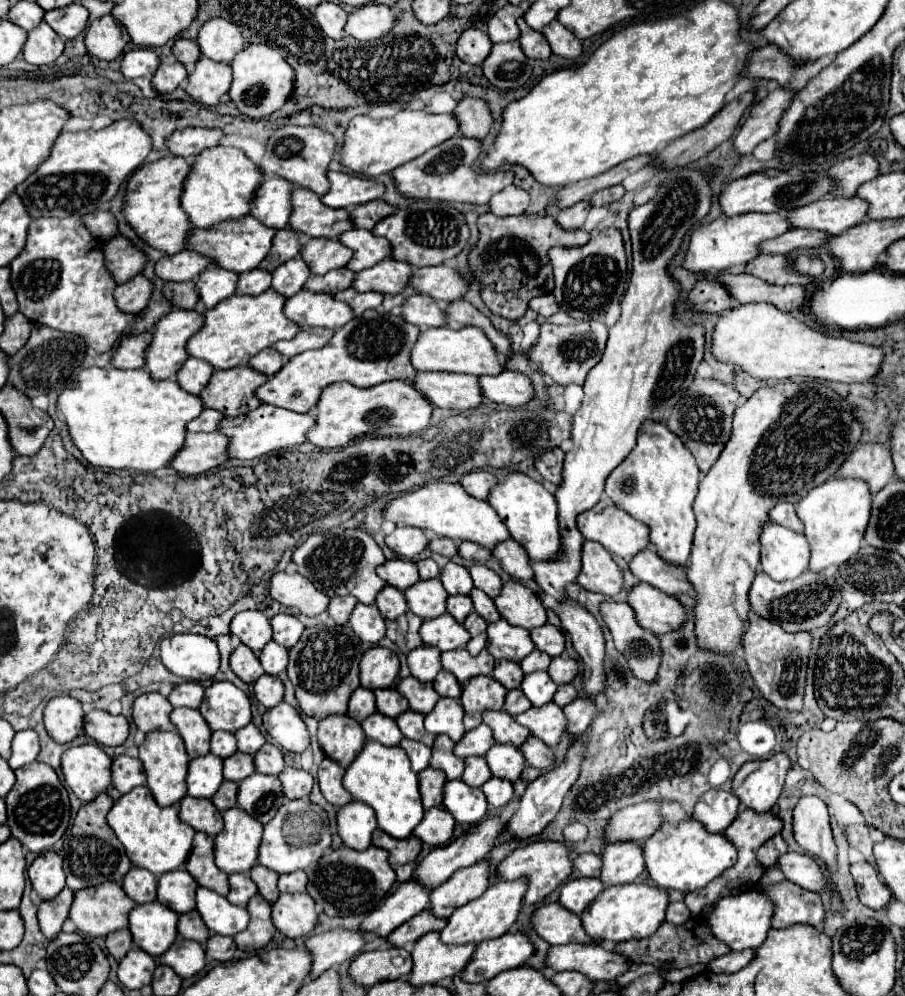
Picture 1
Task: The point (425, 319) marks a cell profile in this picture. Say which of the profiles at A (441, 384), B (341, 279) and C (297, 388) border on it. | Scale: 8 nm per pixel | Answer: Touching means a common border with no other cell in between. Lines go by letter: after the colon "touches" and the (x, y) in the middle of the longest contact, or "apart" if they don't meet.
A: apart
B: apart
C: touches (409, 322)

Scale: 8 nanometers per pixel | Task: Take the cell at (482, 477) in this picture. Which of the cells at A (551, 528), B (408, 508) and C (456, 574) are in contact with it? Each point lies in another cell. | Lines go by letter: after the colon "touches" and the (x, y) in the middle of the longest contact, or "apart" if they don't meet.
A: touches (493, 487)
B: touches (469, 493)
C: apart

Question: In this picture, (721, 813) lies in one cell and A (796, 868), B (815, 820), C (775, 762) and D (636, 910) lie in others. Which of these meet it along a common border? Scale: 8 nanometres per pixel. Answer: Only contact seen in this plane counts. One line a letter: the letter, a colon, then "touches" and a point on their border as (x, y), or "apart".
A: apart
B: apart
C: touches (737, 797)
D: apart

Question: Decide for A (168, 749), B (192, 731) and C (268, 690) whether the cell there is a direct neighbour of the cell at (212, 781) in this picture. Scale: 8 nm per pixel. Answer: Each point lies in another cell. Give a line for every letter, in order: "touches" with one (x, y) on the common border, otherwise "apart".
A: touches (185, 777)
B: touches (199, 756)
C: apart

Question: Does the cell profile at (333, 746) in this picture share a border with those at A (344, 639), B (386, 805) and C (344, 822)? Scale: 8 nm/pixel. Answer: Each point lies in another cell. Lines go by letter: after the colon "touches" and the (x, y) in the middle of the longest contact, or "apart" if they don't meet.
A: touches (332, 715)
B: touches (357, 754)
C: apart

